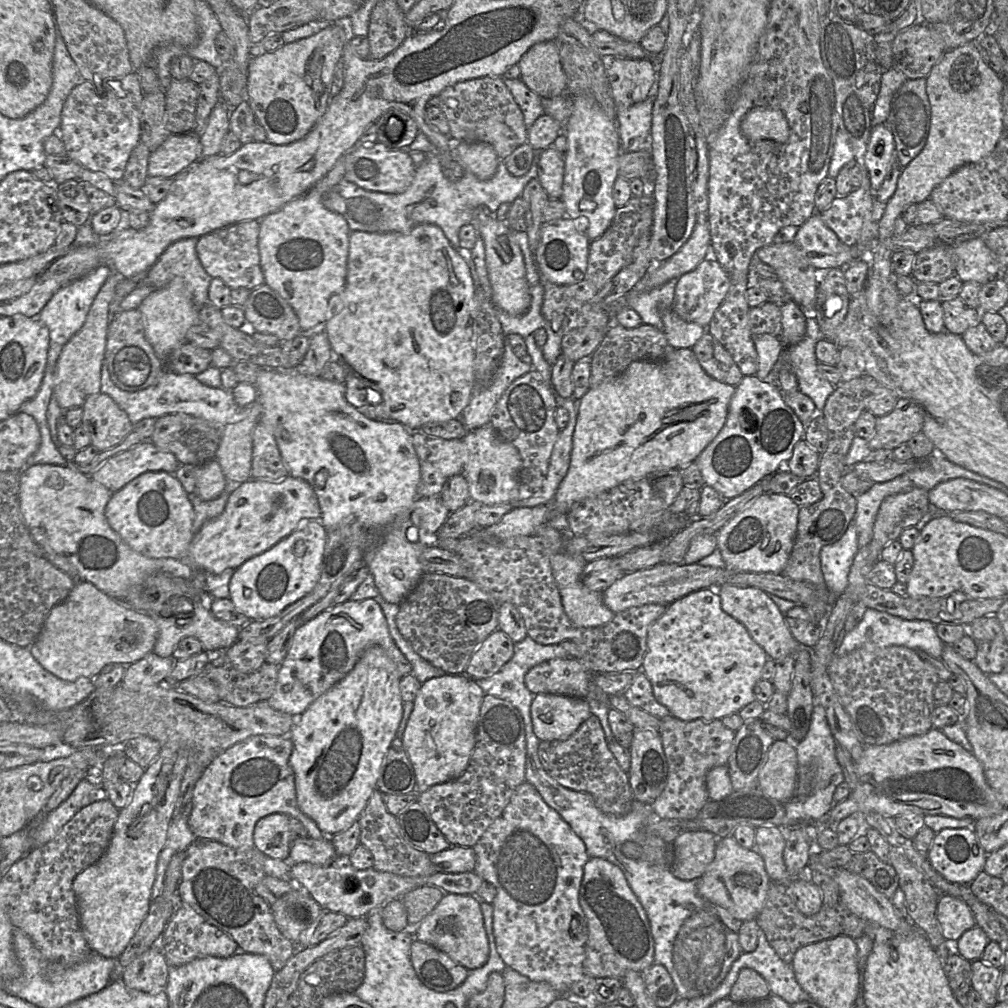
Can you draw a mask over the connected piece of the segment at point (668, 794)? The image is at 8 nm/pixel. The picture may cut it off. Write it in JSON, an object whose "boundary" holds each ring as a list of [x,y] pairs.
{"boundary":[[[668,715],[660,718],[659,734],[668,762],[668,781],[651,808],[663,819],[695,819],[710,800],[706,775],[716,766],[728,765],[736,732],[727,728],[720,719],[684,721]]]}

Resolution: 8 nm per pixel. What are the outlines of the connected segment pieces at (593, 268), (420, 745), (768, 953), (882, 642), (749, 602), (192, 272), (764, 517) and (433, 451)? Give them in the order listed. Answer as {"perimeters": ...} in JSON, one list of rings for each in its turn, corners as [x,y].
{"perimeters":[[[[632,196],[628,202],[616,207],[615,215],[605,233],[592,240],[589,246],[588,264],[584,279],[600,291],[623,267],[631,262],[634,248],[645,232],[651,232],[653,225],[654,200],[652,196]]],[[[465,672],[445,674],[422,683],[413,704],[402,743],[413,766],[417,795],[429,787],[458,778],[467,768],[475,746],[475,736],[483,690]]],[[[761,928],[758,931],[756,949],[753,952],[741,953],[722,983],[714,990],[717,994],[712,998],[716,998],[716,1001],[728,998],[742,968],[756,971],[767,982],[771,994],[782,998],[790,1005],[802,1001],[811,1002],[809,995],[797,983],[791,963],[780,959]]],[[[867,608],[863,619],[850,632],[843,629],[839,639],[836,655],[843,656],[860,647],[865,643],[872,642],[881,647],[899,645],[914,650],[922,650],[935,659],[941,659],[945,643],[938,636],[936,625],[928,620],[906,620],[886,612]]],[[[731,584],[708,588],[717,589],[721,598],[722,609],[745,626],[752,639],[764,649],[768,658],[777,662],[787,656],[796,656],[800,649],[804,648],[790,632],[786,623],[786,616],[765,591],[756,587]]],[[[188,237],[177,240],[170,244],[166,250],[162,253],[157,262],[148,270],[148,274],[141,281],[139,286],[129,293],[125,298],[121,300],[118,305],[118,311],[127,311],[132,309],[138,309],[141,302],[154,290],[166,286],[171,280],[176,277],[181,277],[187,283],[187,288],[192,294],[192,300],[195,307],[199,310],[205,304],[209,302],[209,286],[213,279],[203,268],[197,252],[196,244],[198,238]]],[[[765,493],[750,502],[717,532],[717,548],[726,566],[736,572],[783,573],[794,547],[799,509],[786,494]]],[[[412,431],[412,443],[420,463],[421,478],[417,487],[418,497],[439,496],[444,483],[457,474],[462,474],[468,458],[468,449],[462,439],[442,439],[419,431]]]]}

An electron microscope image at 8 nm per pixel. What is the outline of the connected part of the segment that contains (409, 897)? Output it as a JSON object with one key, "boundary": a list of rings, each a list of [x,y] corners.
{"boundary":[[[422,886],[402,896],[411,930],[431,913],[446,894],[450,893],[445,893],[438,887]]]}

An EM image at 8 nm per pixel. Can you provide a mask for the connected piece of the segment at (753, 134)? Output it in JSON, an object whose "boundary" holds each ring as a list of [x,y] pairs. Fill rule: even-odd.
{"boundary":[[[755,107],[741,120],[741,133],[749,140],[773,140],[785,143],[790,136],[790,128],[784,113],[771,107]]]}

